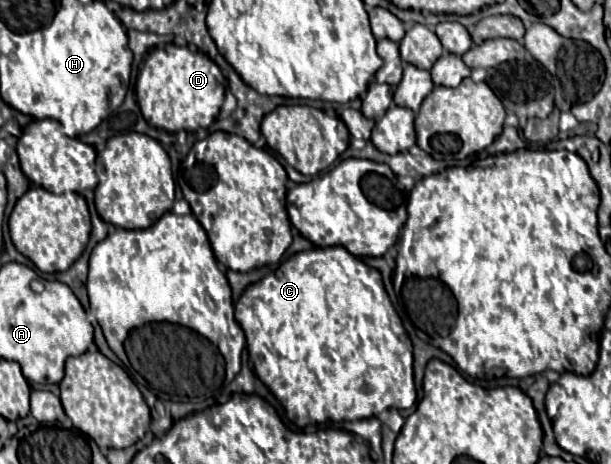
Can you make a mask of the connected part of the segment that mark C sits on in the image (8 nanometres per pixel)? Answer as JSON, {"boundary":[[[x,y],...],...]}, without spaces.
{"boundary":[[[315,247],[309,251],[295,253],[282,262],[275,273],[263,277],[261,281],[249,285],[243,295],[239,297],[235,305],[235,317],[241,329],[247,337],[247,351],[249,359],[253,361],[255,375],[271,389],[271,393],[281,401],[285,407],[287,419],[291,419],[295,425],[305,427],[309,423],[325,423],[325,421],[355,421],[365,417],[375,417],[385,409],[409,409],[417,401],[417,391],[413,373],[413,345],[407,335],[407,331],[401,325],[401,317],[397,317],[397,311],[393,309],[389,295],[385,293],[381,273],[369,265],[365,265],[359,257],[351,255],[345,247]]]}

